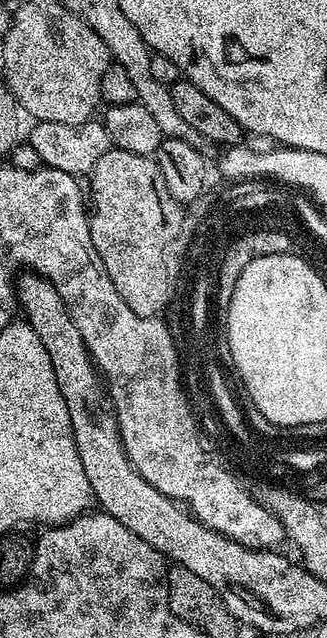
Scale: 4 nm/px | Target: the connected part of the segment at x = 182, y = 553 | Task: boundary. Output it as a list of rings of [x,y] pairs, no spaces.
[[[75,322],[72,326],[35,324],[35,330],[39,330],[43,342],[47,342],[47,350],[51,350],[51,358],[55,358],[55,370],[59,370],[59,382],[63,382],[63,394],[67,394],[67,402],[71,402],[71,418],[75,418],[75,434],[79,434],[77,454],[81,456],[85,476],[89,476],[98,509],[125,524],[129,532],[141,536],[141,540],[164,559],[189,568],[189,572],[197,572],[197,576],[207,576],[207,544],[211,544],[211,540],[203,540],[203,534],[199,534],[199,519],[194,514],[153,488],[153,484],[135,470],[130,454],[123,447],[123,439],[115,438],[111,414],[99,410],[99,386],[95,386],[95,378],[91,378],[91,362],[87,362],[87,354],[83,354],[83,342],[79,342],[79,334],[75,334]]]

